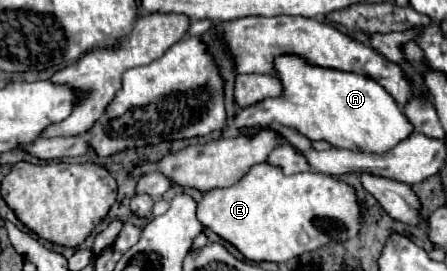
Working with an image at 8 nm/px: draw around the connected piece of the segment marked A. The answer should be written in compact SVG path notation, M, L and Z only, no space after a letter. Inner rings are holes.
M299 55L275 57L273 69L275 77L281 81L283 93L245 107L235 117L233 125L223 131L223 137L237 137L243 127L285 125L311 141L325 139L339 149L381 153L381 149L389 149L389 145L397 145L397 141L403 141L413 133L413 125L395 99L369 77L311 65Z

